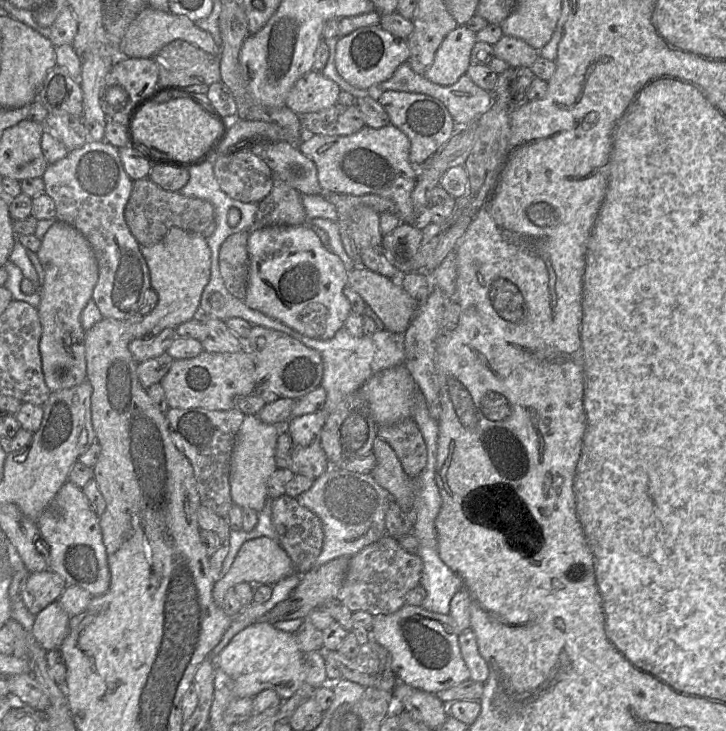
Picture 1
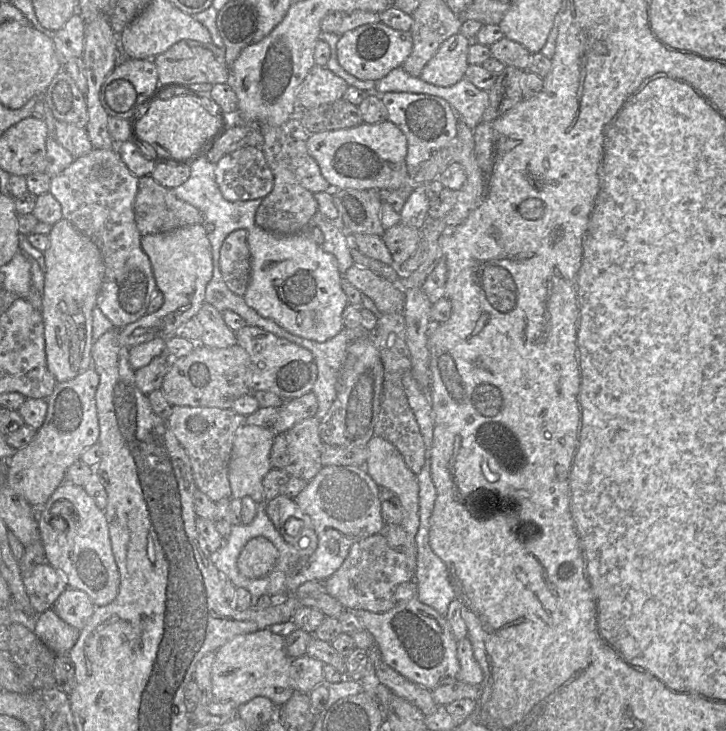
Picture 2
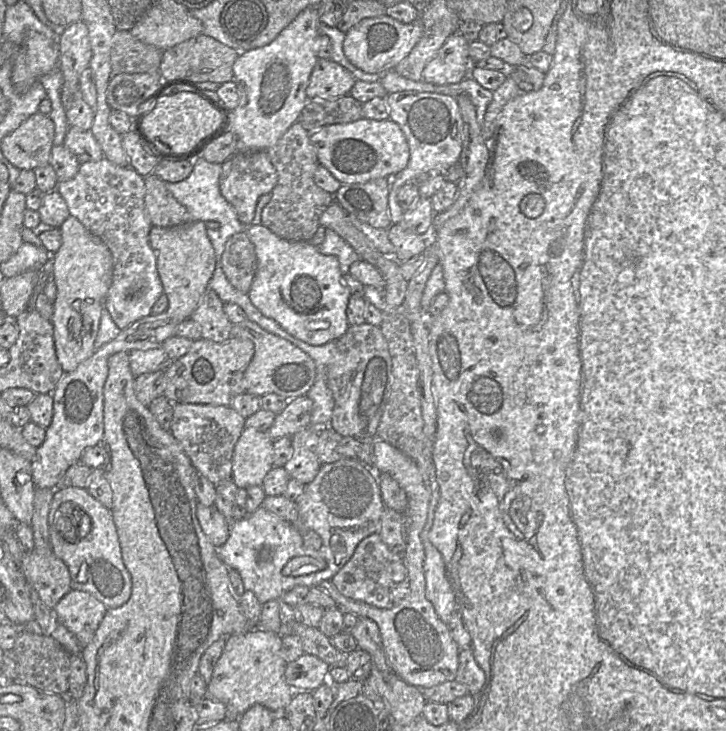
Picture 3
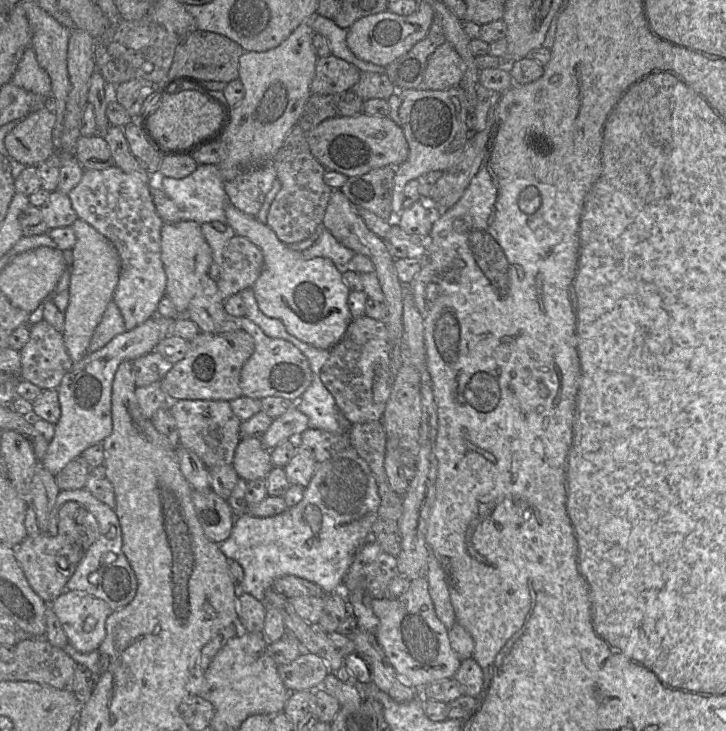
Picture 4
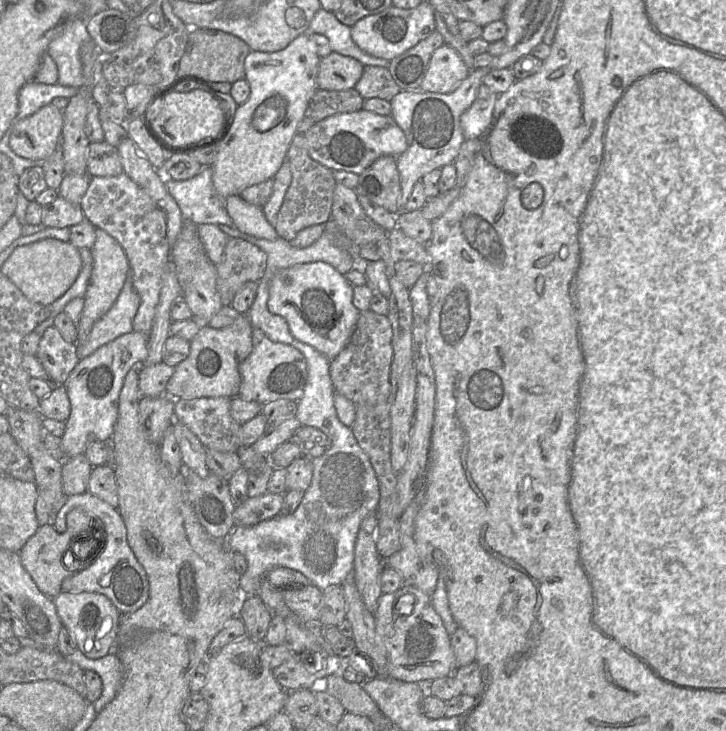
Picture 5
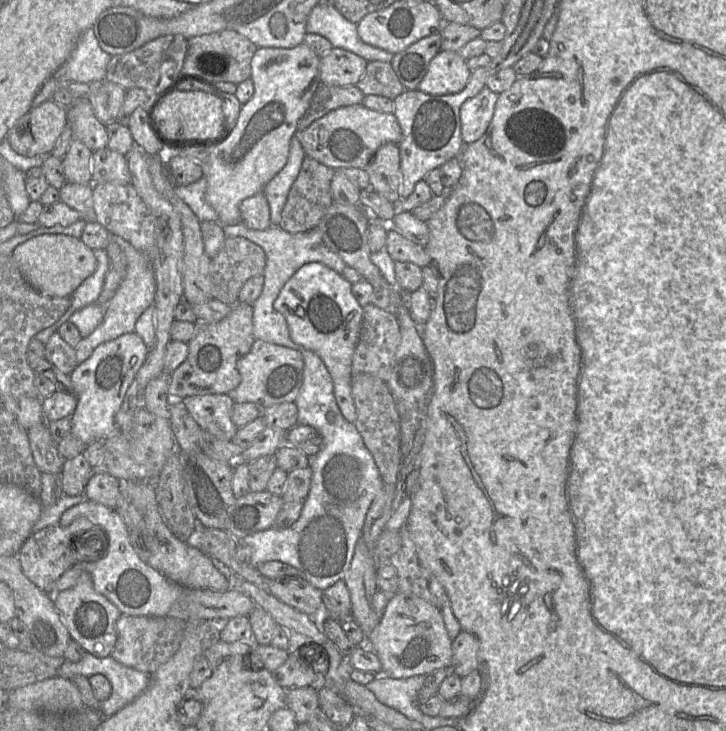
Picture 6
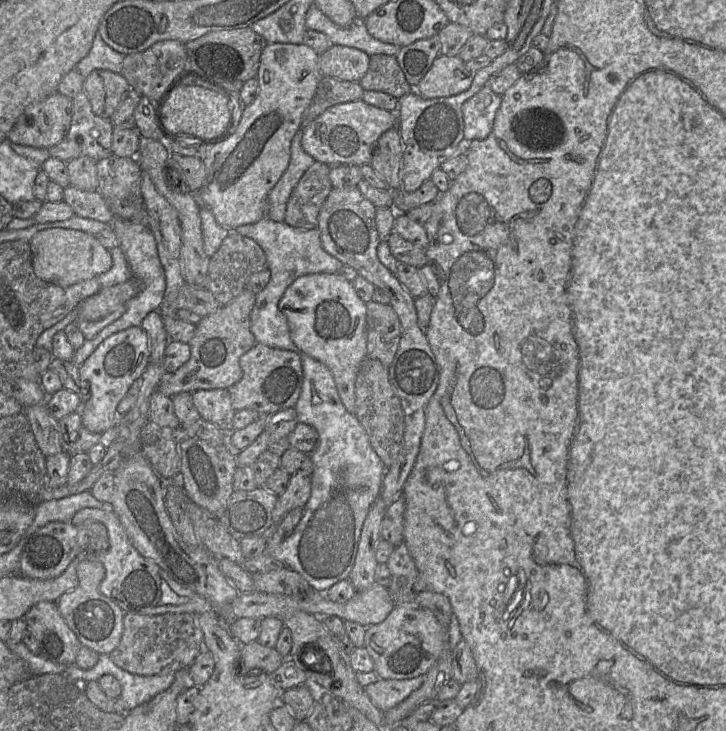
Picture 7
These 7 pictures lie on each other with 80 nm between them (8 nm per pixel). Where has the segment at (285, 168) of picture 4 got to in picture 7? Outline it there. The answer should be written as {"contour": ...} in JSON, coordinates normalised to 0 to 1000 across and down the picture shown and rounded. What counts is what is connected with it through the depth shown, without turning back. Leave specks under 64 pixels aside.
{"contour":[[[434,220],[404,259],[391,304],[401,311],[428,315],[438,309],[438,295],[457,253],[453,226]]]}

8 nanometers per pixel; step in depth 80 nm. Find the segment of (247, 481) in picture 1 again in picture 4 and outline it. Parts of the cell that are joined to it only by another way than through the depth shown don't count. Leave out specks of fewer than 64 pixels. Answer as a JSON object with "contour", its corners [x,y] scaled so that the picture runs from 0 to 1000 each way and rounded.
{"contour":[[[336,598],[324,614],[318,635],[337,659],[366,654],[376,639],[372,618],[358,599]]]}

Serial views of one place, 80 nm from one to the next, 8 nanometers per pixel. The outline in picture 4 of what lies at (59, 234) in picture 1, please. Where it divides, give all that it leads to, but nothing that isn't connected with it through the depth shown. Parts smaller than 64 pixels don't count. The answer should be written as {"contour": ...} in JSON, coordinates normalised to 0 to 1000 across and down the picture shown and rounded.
{"contour":[[[112,300],[99,308],[105,331],[98,342],[99,360],[95,365],[95,416],[88,427],[90,446],[85,454],[92,482],[102,497],[123,483],[123,471],[152,413],[164,384],[167,358],[156,332],[128,309]]]}

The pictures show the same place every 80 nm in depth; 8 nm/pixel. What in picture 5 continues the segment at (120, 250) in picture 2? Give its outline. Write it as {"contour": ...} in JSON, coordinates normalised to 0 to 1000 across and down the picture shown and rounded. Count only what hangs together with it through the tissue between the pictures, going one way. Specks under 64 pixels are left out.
{"contour":[[[171,235],[160,241],[125,242],[110,285],[118,301],[154,323],[169,339],[179,364],[179,380],[193,406],[183,436],[183,453],[205,458],[220,399],[225,373],[234,357],[229,300],[207,268]]]}

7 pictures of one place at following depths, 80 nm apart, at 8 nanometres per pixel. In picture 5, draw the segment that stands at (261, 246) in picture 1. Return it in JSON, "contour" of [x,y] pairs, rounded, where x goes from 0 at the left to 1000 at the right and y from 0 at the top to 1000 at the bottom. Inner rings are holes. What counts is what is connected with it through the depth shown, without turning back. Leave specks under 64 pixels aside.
{"contour":[[[329,267],[314,268],[309,279],[321,309],[336,320],[366,328],[383,326],[362,291],[362,283],[344,279]],[[435,357],[383,371],[372,384],[368,421],[393,435],[405,462],[457,492],[481,466],[496,430],[485,408],[486,391],[474,376],[452,360]]]}

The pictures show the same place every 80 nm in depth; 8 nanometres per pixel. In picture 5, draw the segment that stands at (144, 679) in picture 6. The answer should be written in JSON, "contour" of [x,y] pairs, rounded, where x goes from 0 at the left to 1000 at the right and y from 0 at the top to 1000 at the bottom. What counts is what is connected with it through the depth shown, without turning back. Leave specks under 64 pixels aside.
{"contour":[[[105,886],[101,893],[91,900],[106,908],[114,919],[125,917],[132,919],[139,927],[140,948],[131,960],[127,960],[135,977],[156,958],[171,929],[171,914],[163,899],[163,892],[150,892],[149,896],[139,900],[124,902]]]}

